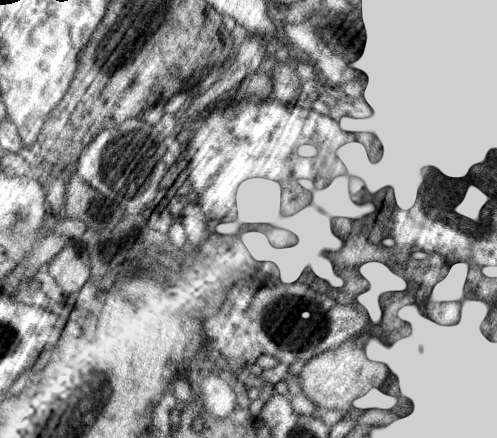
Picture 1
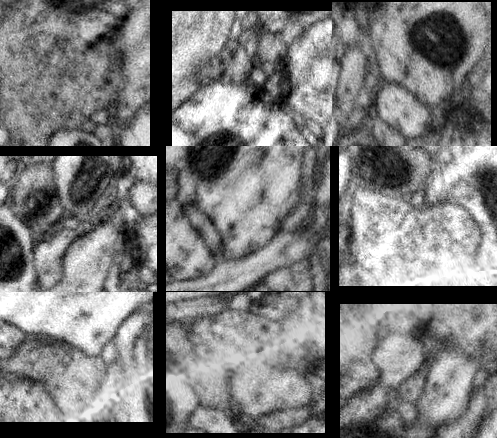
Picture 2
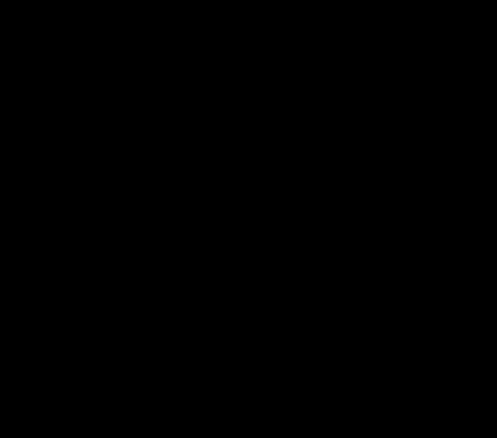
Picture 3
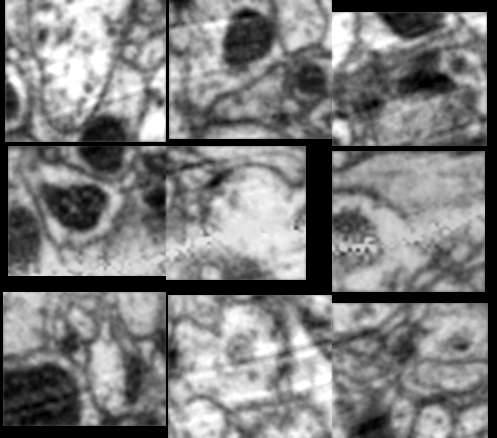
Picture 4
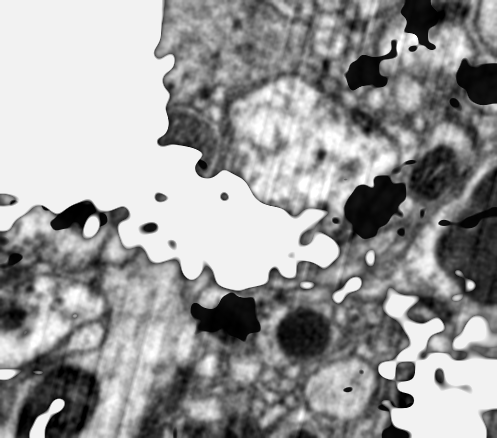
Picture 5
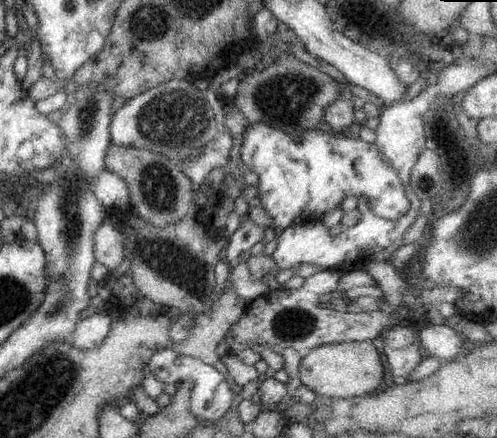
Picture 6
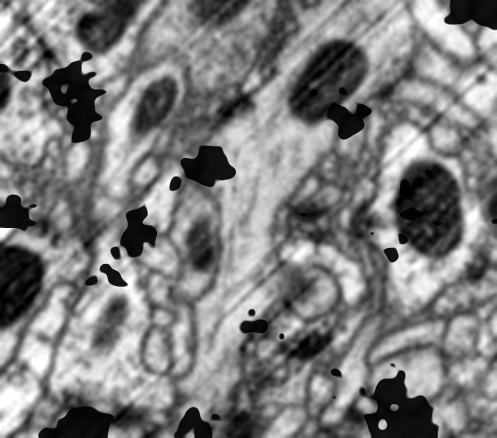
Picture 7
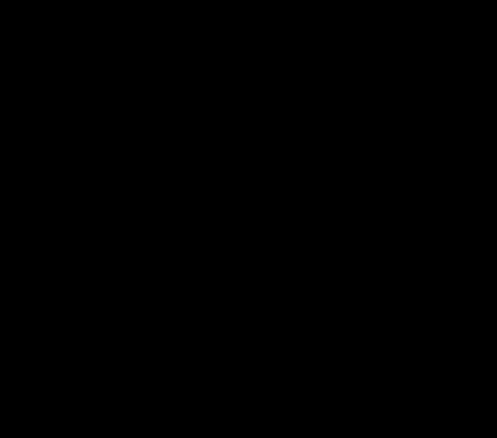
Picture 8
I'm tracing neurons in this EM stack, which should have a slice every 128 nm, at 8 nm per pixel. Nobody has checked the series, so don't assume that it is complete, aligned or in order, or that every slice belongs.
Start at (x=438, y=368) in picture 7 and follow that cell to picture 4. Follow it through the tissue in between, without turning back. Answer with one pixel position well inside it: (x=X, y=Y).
(x=137, y=305)

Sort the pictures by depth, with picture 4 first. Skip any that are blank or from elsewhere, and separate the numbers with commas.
4, 2, 5, 1, 6, 7

